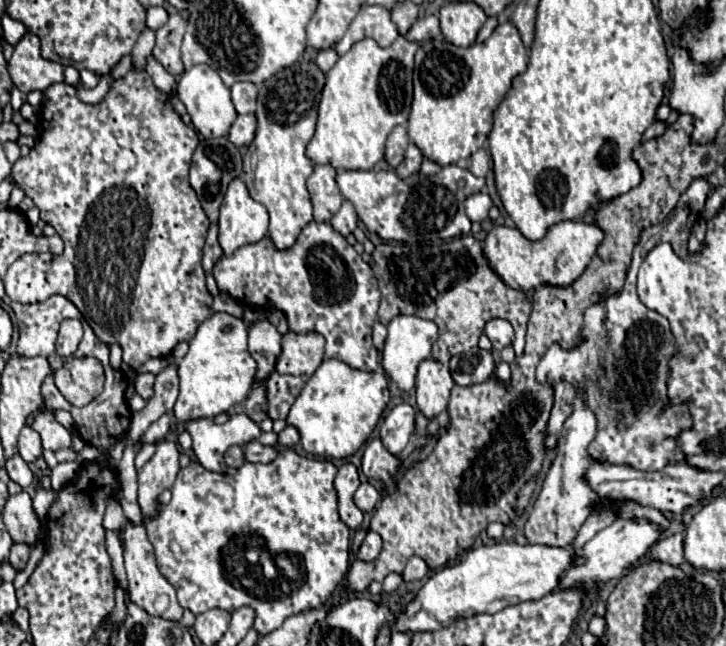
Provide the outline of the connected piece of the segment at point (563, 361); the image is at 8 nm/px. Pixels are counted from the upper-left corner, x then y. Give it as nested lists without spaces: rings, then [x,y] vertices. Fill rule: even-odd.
[[[694,180],[680,196],[674,216],[670,216],[662,228],[658,224],[642,232],[634,248],[624,290],[586,310],[588,324],[584,326],[584,342],[574,350],[562,350],[558,344],[552,344],[536,368],[536,380],[542,384],[554,386],[558,382],[570,382],[574,388],[582,390],[586,406],[598,420],[596,438],[588,446],[588,454],[598,462],[628,464],[636,470],[662,470],[672,462],[686,462],[676,438],[682,430],[692,428],[690,408],[684,402],[672,404],[666,390],[670,378],[668,360],[676,354],[676,338],[668,320],[640,302],[636,294],[636,274],[646,254],[660,242],[672,244],[680,258],[688,256],[688,234],[704,208],[708,192],[710,186],[706,180]],[[608,304],[616,304],[616,312],[620,312],[616,314],[614,338],[610,338],[606,326]]]

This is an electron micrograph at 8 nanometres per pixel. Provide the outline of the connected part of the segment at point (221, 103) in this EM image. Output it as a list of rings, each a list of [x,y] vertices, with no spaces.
[[[202,64],[192,66],[190,70],[186,70],[180,76],[176,94],[182,100],[182,104],[186,106],[186,112],[190,114],[192,124],[198,130],[198,134],[202,134],[204,138],[228,136],[230,126],[234,124],[238,114],[236,114],[232,100],[230,100],[230,88],[224,86],[224,82],[216,74],[216,70],[210,70],[210,66],[202,66]]]

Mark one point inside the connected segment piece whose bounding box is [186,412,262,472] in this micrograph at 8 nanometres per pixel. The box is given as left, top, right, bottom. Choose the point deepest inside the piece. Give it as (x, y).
(209, 441)

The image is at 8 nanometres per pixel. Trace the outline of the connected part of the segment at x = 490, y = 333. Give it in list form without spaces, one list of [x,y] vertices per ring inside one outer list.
[[[500,318],[490,320],[484,328],[484,334],[490,338],[490,342],[496,350],[502,350],[514,342],[514,330],[508,320],[500,320]]]

